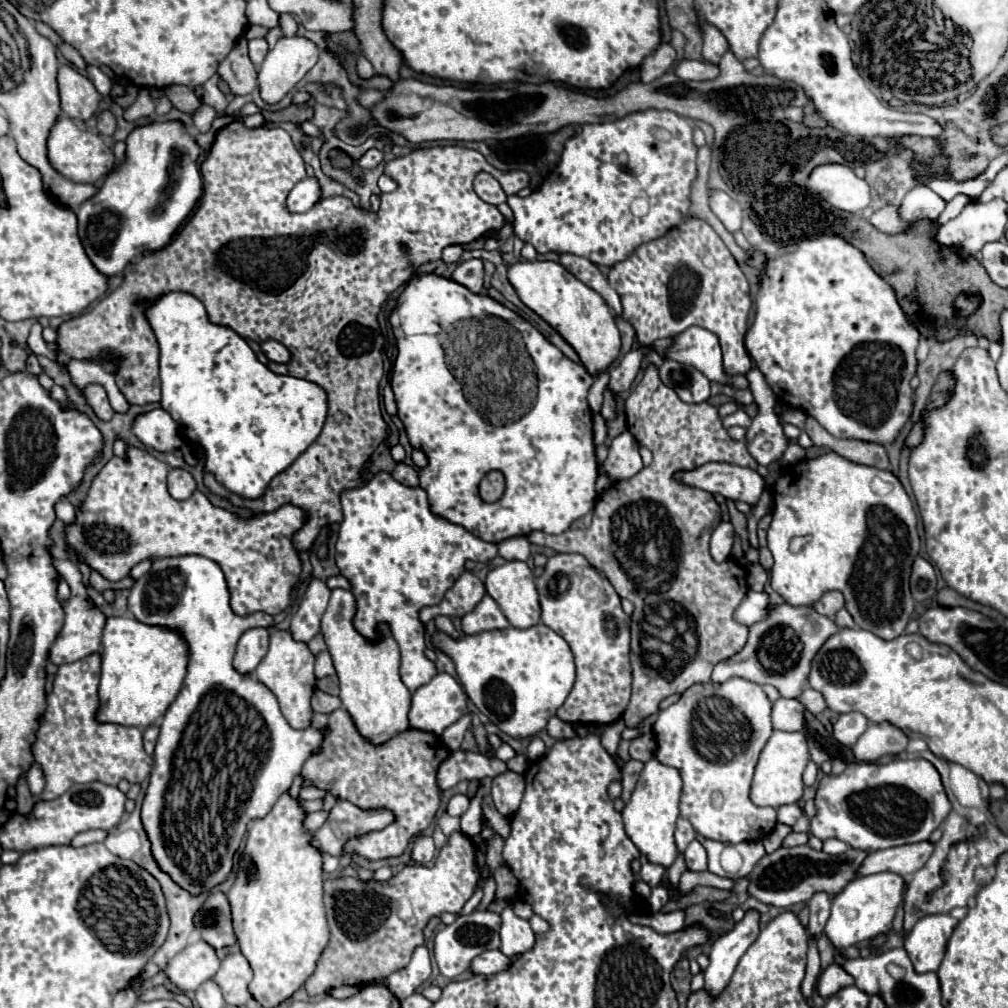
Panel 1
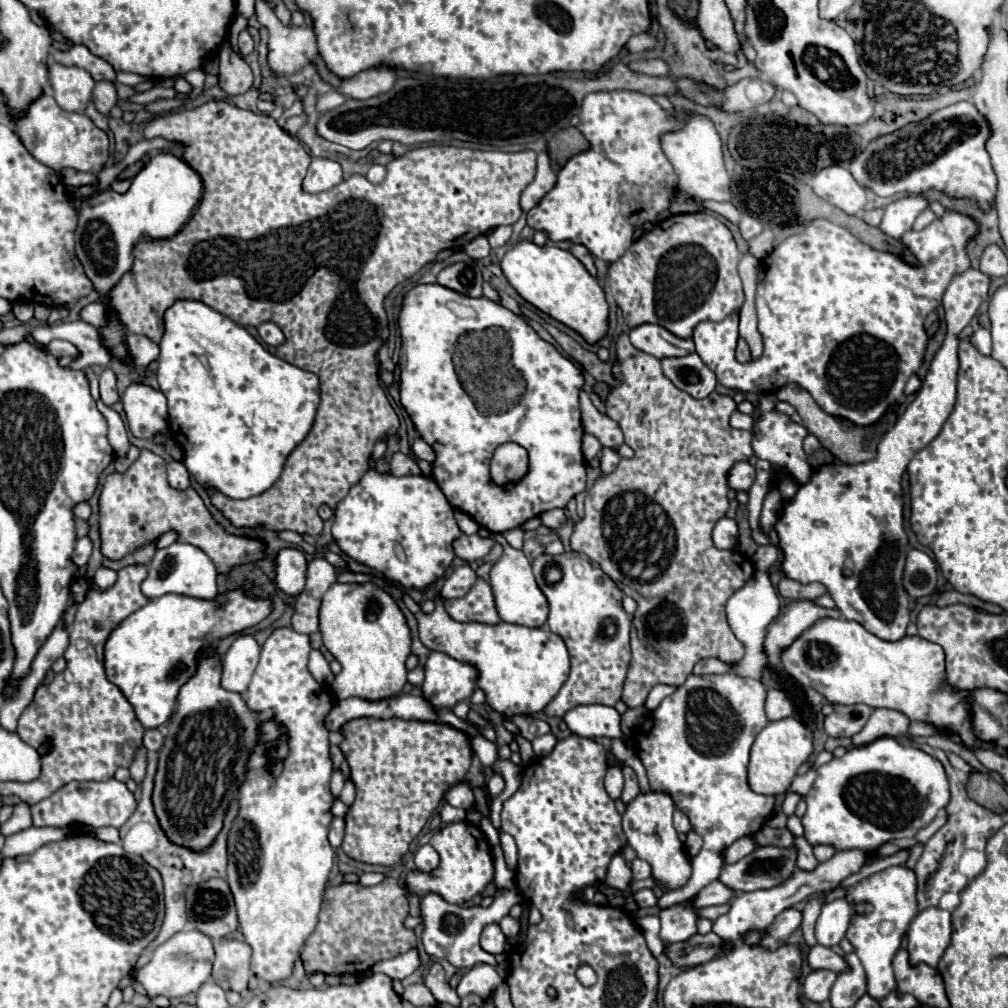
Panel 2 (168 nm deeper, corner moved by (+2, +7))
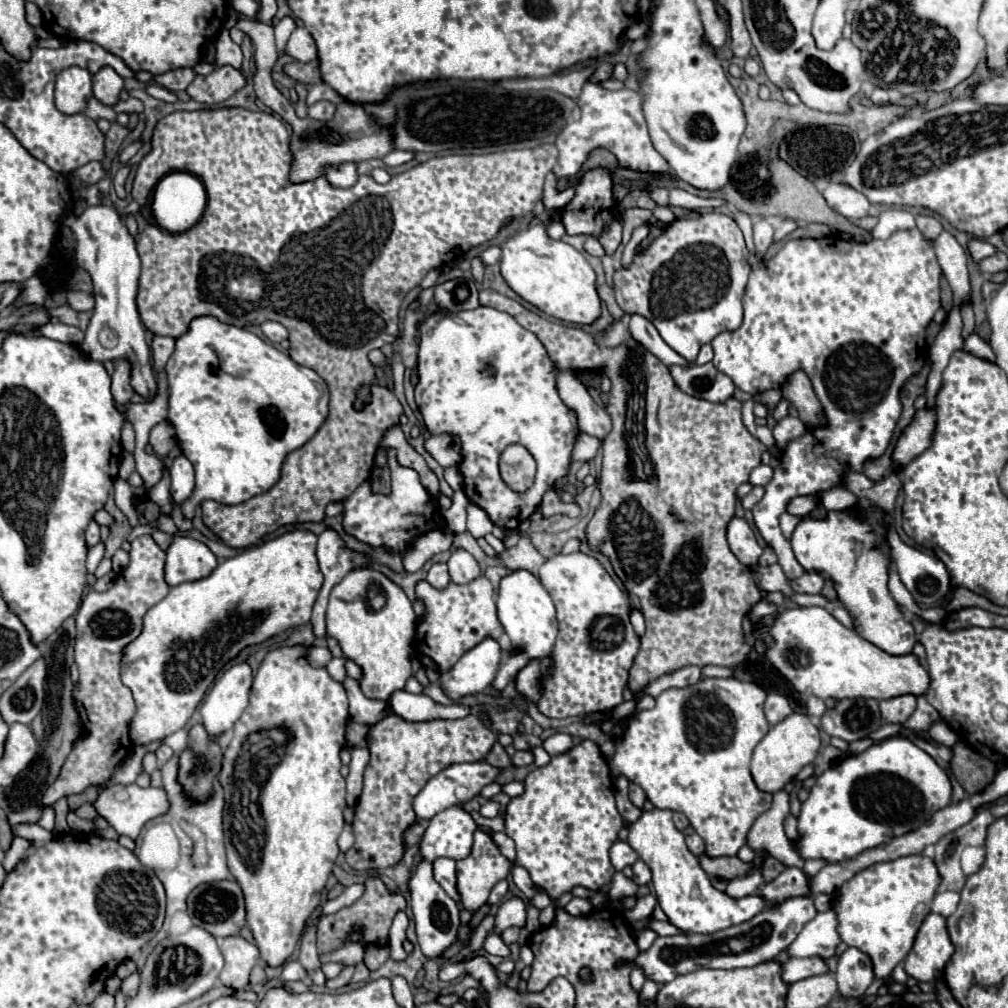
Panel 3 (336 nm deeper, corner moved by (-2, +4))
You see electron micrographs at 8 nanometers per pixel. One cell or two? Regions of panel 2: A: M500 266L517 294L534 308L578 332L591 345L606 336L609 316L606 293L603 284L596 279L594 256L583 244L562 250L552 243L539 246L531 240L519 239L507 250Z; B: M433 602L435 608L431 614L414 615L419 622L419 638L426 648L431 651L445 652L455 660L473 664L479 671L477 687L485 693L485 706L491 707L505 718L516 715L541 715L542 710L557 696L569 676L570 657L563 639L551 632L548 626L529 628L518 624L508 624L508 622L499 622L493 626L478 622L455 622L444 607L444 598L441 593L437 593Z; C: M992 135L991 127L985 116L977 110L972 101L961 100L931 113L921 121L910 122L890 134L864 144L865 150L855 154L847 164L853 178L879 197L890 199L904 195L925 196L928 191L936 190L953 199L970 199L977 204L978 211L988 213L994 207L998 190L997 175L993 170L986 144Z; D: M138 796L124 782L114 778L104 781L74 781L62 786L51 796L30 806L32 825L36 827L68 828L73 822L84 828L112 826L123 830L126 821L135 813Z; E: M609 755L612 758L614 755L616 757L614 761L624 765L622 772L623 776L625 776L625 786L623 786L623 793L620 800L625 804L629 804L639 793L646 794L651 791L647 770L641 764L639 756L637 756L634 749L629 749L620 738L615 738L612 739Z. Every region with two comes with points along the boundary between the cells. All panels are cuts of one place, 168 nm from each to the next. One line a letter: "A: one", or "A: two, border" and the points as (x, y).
A: two, border (569, 251), (581, 264), (595, 277)
B: one
C: one
D: one
E: two, border (624, 766), (627, 765), (635, 773), (640, 792)

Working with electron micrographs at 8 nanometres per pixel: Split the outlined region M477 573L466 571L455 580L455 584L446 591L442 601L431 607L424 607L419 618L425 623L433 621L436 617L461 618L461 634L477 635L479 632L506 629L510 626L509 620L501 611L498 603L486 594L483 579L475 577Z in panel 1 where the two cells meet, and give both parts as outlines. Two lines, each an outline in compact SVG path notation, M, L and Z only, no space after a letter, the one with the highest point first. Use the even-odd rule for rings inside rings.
M466 571L455 580L455 584L446 591L442 601L431 607L424 607L419 618L425 623L436 617L462 618L471 613L483 596L486 595L483 579L475 577L477 573Z
M484 595L471 613L461 618L461 634L477 635L479 632L506 629L509 620L492 597Z

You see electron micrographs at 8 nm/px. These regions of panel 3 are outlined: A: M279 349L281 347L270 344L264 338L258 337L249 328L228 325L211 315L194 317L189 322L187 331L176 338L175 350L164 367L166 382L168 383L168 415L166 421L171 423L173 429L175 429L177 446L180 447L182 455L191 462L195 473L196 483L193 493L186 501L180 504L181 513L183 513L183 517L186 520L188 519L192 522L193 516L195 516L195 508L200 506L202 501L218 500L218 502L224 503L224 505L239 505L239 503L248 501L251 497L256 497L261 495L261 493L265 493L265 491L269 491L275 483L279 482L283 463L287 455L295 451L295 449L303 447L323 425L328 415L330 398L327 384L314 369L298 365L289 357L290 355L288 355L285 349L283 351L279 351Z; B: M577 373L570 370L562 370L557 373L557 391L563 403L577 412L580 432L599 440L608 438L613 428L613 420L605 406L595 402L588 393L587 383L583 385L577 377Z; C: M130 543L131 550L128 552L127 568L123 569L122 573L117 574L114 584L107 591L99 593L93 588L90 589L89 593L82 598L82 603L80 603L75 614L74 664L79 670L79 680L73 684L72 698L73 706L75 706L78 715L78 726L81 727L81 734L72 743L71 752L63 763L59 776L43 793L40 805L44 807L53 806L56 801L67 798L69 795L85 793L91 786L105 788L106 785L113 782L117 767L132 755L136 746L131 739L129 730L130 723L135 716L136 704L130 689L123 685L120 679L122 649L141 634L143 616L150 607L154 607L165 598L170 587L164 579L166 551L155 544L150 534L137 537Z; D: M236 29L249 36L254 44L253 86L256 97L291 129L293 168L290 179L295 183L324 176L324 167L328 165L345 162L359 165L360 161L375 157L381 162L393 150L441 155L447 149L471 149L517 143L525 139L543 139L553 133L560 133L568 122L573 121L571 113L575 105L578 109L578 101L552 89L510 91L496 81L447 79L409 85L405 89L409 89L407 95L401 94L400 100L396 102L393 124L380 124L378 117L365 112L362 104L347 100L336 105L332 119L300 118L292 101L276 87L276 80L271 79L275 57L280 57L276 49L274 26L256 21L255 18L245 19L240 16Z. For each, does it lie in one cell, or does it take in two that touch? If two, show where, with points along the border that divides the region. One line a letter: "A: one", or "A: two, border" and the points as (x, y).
A: one
B: one
C: one
D: one

